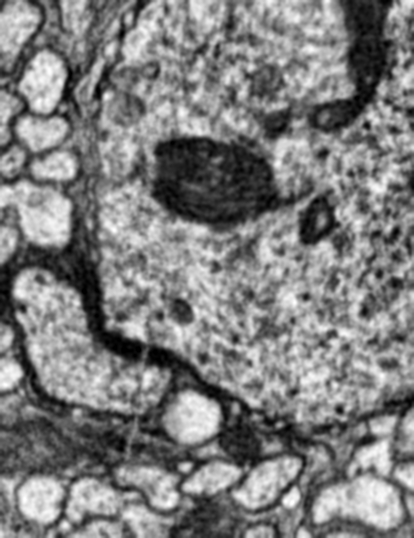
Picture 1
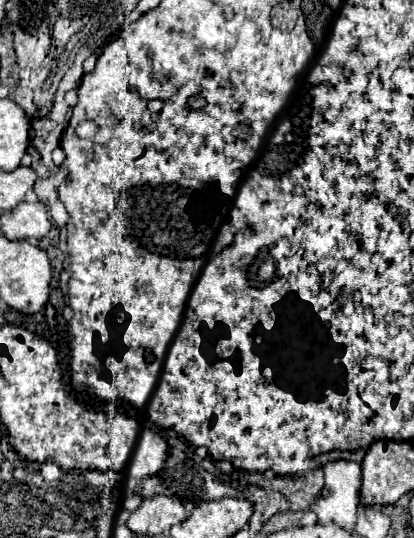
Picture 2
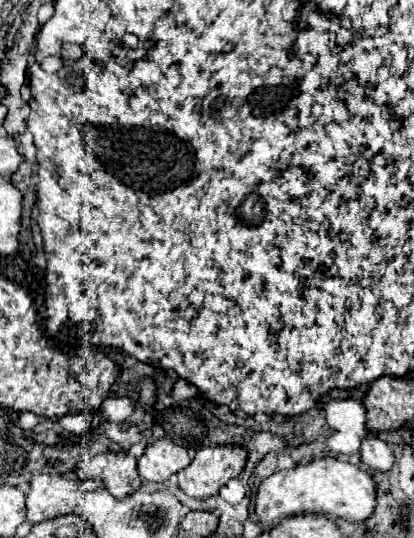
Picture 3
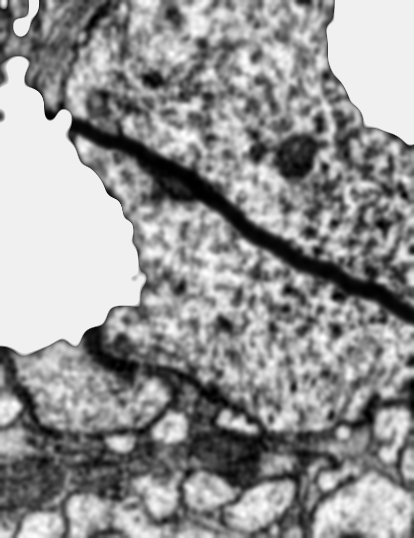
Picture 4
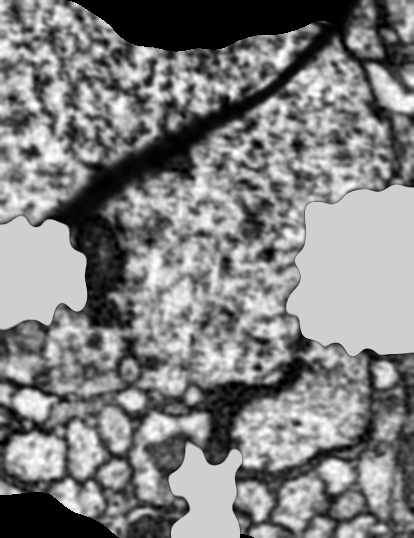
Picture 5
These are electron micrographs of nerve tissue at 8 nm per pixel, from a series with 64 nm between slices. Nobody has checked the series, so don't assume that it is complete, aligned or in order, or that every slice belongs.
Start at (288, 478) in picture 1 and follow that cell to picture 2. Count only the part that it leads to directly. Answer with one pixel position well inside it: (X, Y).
(216, 520)

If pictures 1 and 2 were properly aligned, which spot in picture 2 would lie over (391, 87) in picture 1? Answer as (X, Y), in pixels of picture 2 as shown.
(327, 133)

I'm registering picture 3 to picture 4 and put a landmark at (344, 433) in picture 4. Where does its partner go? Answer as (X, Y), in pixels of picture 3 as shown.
(300, 418)

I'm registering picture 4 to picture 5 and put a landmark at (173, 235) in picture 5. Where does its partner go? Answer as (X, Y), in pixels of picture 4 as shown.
(227, 237)

